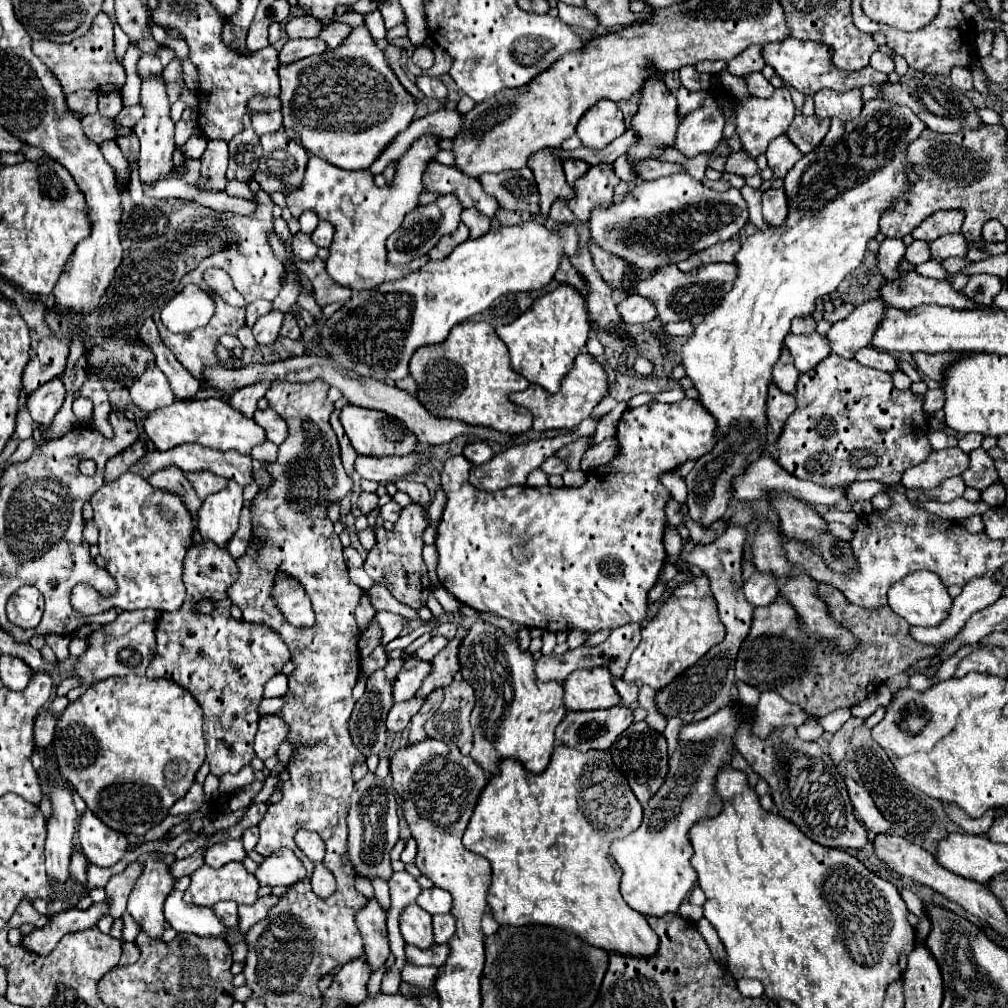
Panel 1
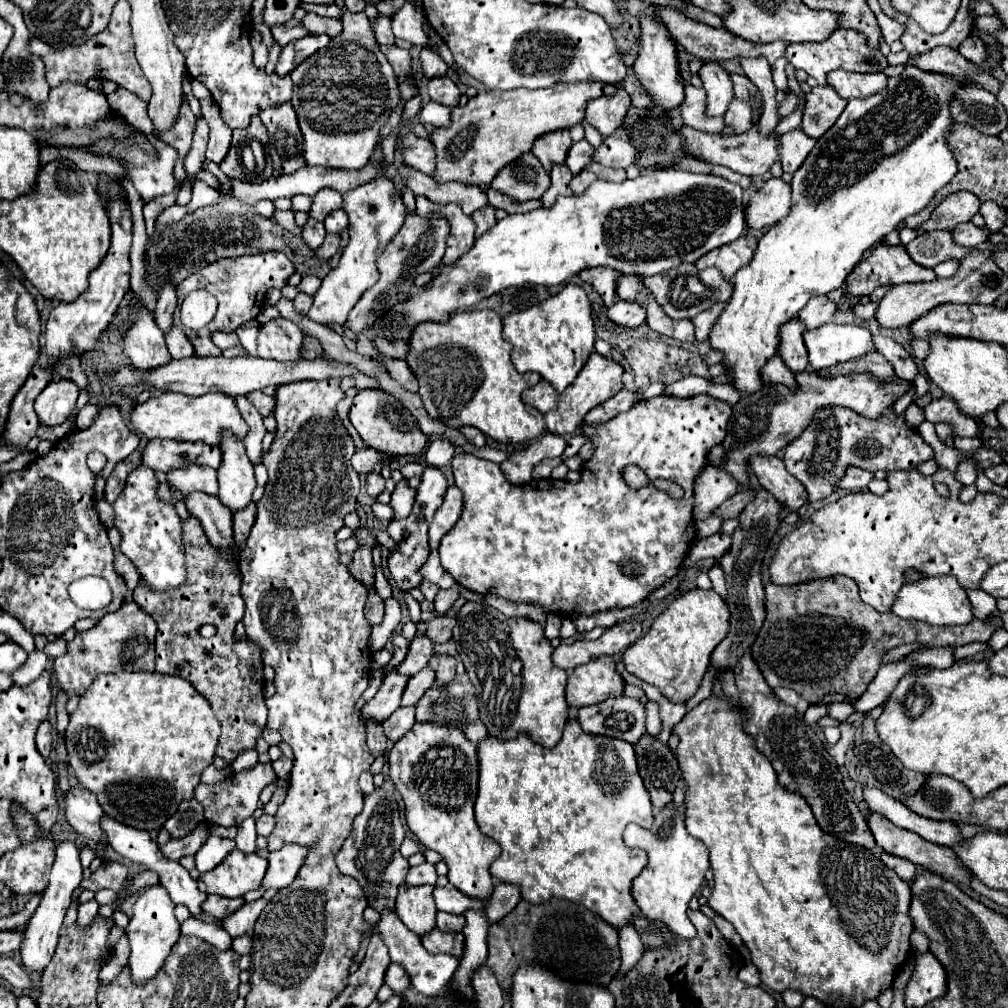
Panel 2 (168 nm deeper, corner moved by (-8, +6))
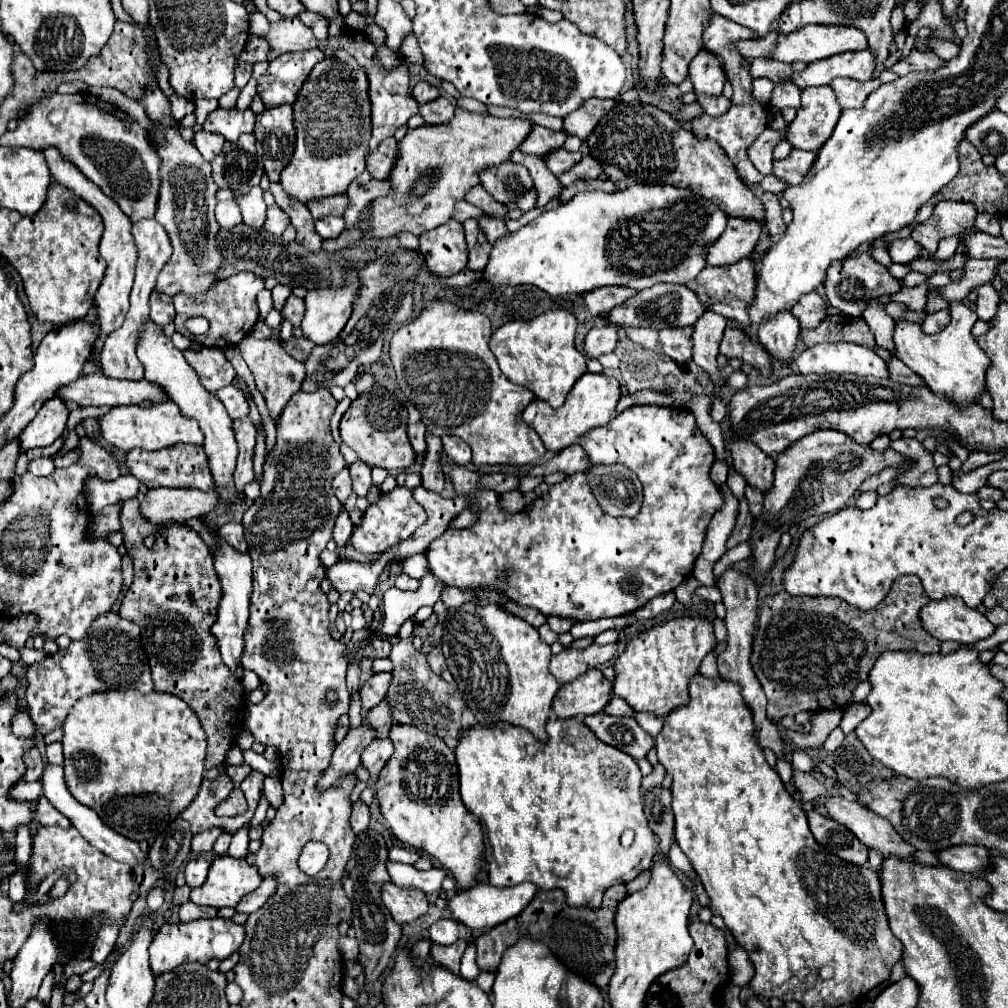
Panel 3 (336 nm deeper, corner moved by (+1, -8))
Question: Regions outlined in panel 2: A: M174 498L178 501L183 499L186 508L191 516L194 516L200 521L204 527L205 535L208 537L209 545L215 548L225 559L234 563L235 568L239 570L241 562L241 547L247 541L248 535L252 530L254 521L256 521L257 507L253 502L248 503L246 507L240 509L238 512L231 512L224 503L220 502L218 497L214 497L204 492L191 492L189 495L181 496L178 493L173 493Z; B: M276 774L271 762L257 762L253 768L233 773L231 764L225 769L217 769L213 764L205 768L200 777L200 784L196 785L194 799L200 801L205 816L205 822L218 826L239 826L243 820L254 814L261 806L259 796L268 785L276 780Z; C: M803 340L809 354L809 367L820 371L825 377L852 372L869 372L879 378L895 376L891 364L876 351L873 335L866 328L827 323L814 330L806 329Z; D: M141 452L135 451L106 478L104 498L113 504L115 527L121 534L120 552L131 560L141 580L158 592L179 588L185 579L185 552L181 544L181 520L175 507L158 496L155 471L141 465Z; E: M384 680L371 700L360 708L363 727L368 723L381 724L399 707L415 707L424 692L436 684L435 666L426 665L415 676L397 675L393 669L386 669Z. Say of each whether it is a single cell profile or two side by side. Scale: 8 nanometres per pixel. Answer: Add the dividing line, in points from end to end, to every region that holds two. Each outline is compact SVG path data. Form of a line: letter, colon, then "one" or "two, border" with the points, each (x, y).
A: two, border (233, 513), (232, 536), (235, 543), (240, 547)
B: two, border (232, 773), (214, 783), (201, 783)
C: two, border (875, 351), (847, 361), (819, 370)
D: two, border (140, 465), (127, 476), (123, 490), (113, 503)
E: two, border (408, 677), (400, 694), (400, 706)

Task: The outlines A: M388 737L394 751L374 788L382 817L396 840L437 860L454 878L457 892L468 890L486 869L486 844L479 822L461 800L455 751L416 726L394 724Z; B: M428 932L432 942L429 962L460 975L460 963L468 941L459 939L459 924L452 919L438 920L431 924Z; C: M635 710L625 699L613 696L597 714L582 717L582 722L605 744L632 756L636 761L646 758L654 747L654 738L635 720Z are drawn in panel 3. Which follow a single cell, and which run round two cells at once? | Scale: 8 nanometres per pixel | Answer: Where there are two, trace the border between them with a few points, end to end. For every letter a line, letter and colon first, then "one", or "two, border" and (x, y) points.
A: one
B: two, border (458, 939), (447, 945), (432, 943)
C: two, border (602, 712), (605, 711), (617, 716), (634, 717)

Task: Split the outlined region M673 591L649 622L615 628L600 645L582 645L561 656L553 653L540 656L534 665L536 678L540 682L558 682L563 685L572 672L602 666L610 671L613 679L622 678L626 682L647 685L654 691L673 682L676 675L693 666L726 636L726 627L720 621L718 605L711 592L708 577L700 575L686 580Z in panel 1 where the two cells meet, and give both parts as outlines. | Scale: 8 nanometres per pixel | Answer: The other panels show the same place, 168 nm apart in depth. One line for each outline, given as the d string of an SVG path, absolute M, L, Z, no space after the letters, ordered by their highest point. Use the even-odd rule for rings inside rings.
M700 575L674 588L657 614L641 627L641 640L632 652L622 676L626 682L650 686L660 690L676 675L693 666L708 650L717 646L726 636L726 627L720 621L718 605L711 592L708 577Z
M631 623L625 626L620 626L610 631L609 636L600 645L596 646L586 646L582 645L576 647L575 650L568 650L565 654L554 655L549 654L549 656L540 656L538 660L535 660L534 673L536 678L540 682L558 682L558 684L563 685L566 681L566 677L570 676L572 672L581 669L591 669L597 668L597 666L602 666L610 671L613 679L622 678L628 661L632 656L635 648L638 646L641 640L641 623Z

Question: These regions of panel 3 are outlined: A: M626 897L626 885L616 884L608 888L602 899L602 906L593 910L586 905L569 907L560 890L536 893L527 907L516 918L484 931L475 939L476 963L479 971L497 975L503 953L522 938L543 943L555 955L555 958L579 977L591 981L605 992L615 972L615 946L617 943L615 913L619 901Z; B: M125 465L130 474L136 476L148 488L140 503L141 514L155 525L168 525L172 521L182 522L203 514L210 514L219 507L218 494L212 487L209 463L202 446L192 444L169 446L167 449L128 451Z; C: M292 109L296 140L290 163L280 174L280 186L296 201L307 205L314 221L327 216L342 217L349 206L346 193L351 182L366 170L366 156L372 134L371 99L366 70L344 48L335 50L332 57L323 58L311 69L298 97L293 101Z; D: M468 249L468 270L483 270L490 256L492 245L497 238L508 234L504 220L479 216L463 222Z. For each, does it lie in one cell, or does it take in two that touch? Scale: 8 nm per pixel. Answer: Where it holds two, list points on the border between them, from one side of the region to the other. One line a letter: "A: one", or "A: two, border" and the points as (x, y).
A: one
B: two, border (211, 487), (205, 490), (171, 486), (157, 486), (148, 489)
C: two, border (345, 193), (314, 199), (307, 205)
D: two, border (476, 219), (475, 221), (491, 245)

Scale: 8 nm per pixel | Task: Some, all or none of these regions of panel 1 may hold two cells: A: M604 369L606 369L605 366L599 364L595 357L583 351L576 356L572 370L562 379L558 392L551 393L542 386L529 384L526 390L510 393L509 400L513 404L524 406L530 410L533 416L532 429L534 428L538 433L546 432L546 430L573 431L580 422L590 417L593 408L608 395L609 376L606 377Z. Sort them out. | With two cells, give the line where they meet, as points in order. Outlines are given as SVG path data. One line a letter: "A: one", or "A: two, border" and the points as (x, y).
A: one

